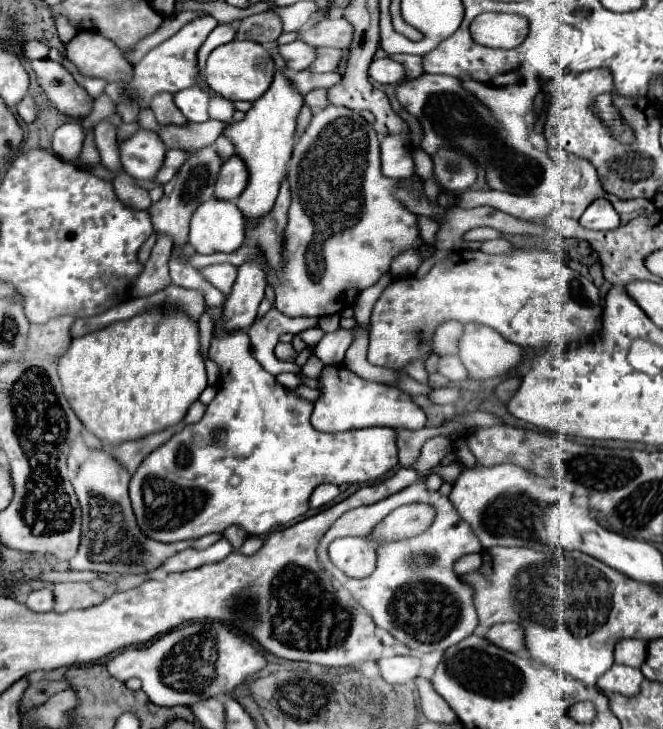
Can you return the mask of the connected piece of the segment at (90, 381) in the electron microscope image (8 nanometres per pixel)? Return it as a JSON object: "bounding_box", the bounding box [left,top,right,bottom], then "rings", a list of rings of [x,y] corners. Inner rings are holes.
{"bounding_box":[58,312,208,446],"rings":[[[146,312],[98,332],[74,338],[68,352],[58,360],[58,374],[72,410],[96,438],[108,446],[140,440],[144,436],[178,426],[188,408],[208,386],[206,366],[200,356],[198,326],[178,312]]]}

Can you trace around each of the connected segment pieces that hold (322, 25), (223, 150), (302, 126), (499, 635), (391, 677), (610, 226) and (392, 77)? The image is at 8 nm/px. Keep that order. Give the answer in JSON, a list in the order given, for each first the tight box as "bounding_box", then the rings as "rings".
[{"bounding_box":[300,16,352,50],"rings":[[[330,16],[314,24],[312,28],[304,30],[300,38],[310,44],[310,46],[328,46],[328,48],[338,48],[346,50],[352,42],[352,26],[348,20],[342,16]]]},{"bounding_box":[214,136,234,160],"rings":[[[220,136],[220,138],[214,142],[214,148],[218,150],[218,154],[220,154],[224,160],[228,160],[228,158],[234,154],[232,142],[230,142],[228,138],[224,138],[224,136]]]},{"bounding_box":[296,103,312,135],"rings":[[[304,103],[302,106],[298,119],[297,119],[297,128],[296,132],[298,135],[301,135],[304,133],[306,128],[308,127],[308,124],[310,123],[312,118],[312,111],[311,109]]]},{"bounding_box":[482,622,524,654],"rings":[[[516,622],[494,624],[482,634],[486,636],[486,640],[490,640],[492,644],[498,644],[500,648],[506,648],[508,652],[514,652],[514,654],[524,652],[524,630]]]},{"bounding_box":[378,656,420,684],"rings":[[[392,656],[378,660],[380,676],[390,684],[412,684],[420,674],[420,662],[414,656]]]},{"bounding_box":[580,200,620,230],"rings":[[[594,200],[588,212],[580,216],[580,226],[594,230],[614,230],[620,226],[620,216],[608,200]]]},{"bounding_box":[368,58,404,84],"rings":[[[390,58],[372,60],[368,68],[368,76],[380,84],[398,84],[404,80],[404,68],[400,62],[394,62]]]}]

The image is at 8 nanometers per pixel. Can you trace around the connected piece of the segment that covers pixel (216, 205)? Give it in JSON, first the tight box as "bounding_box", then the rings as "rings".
{"bounding_box":[190,200,246,254],"rings":[[[230,200],[200,204],[190,222],[190,246],[200,254],[236,252],[246,238],[244,216]]]}

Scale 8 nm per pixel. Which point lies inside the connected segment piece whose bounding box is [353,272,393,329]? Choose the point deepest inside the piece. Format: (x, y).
(364, 304)

